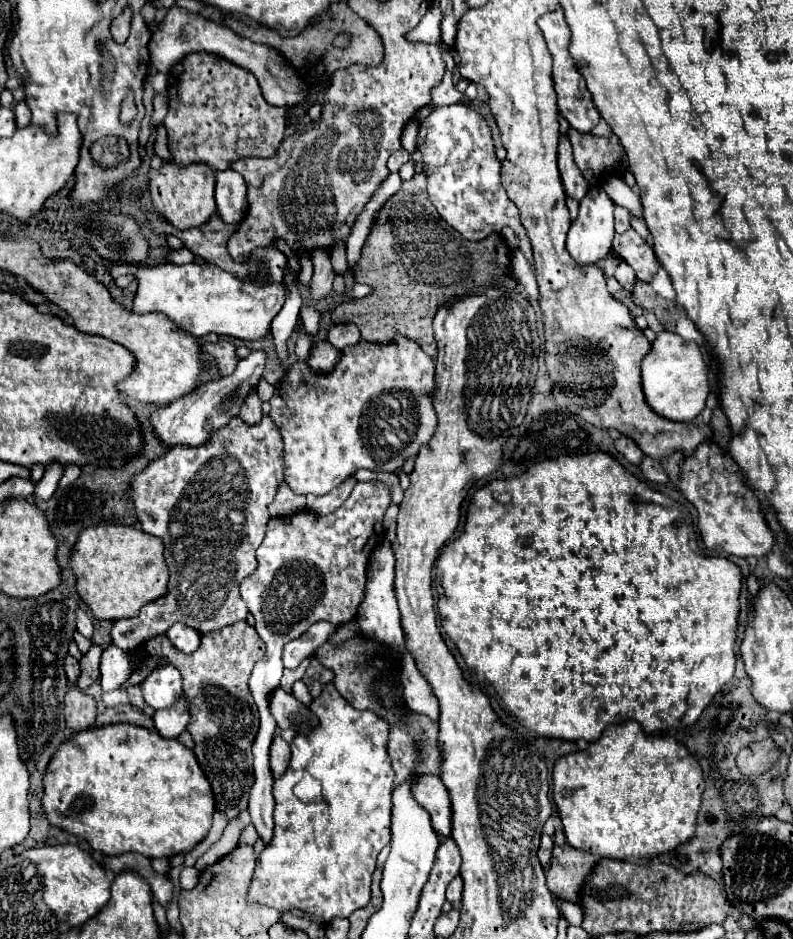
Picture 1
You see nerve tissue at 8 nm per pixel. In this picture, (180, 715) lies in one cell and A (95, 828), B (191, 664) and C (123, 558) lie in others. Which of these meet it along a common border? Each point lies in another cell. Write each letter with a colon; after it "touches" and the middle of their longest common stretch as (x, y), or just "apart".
A: touches (164, 736)
B: touches (189, 708)
C: apart

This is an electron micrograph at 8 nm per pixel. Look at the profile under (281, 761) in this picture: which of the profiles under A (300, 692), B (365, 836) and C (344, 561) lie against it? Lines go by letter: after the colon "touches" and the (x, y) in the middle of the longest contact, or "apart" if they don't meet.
A: apart
B: touches (288, 763)
C: touches (268, 758)

